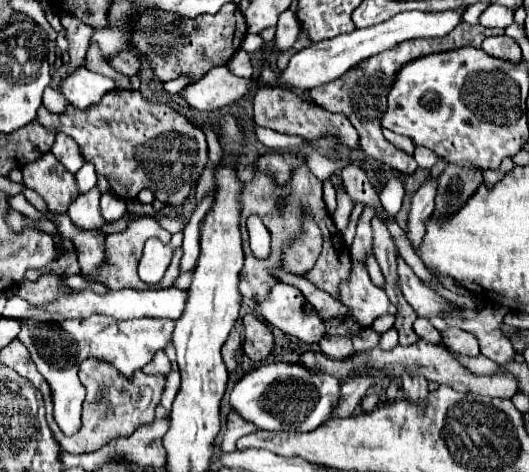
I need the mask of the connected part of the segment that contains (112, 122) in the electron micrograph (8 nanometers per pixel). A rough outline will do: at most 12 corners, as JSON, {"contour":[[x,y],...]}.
{"contour":[[138,90],[36,118],[72,136],[112,192],[184,202],[206,136]]}

